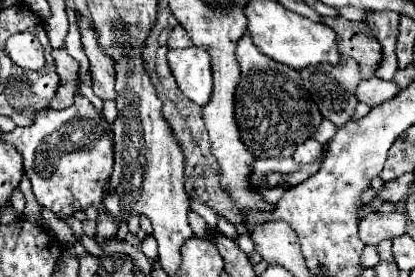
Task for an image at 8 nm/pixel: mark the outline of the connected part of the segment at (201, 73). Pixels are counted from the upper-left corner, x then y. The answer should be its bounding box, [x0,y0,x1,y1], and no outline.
[168,46,214,106]

